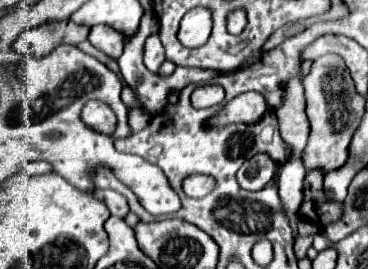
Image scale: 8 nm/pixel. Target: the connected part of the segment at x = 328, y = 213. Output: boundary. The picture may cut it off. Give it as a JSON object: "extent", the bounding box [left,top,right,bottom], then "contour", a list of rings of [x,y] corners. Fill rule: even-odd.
{"extent":[301,172,343,226],"contour":[[[311,172],[305,178],[305,206],[301,206],[301,218],[319,226],[327,226],[341,216],[343,204],[331,204],[323,194],[323,174]]]}

